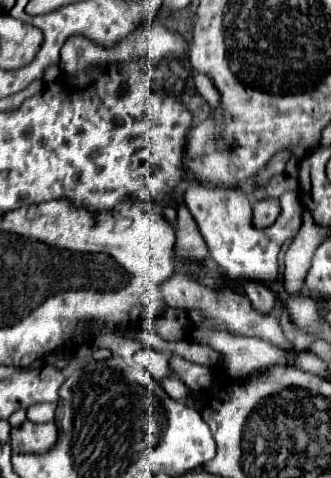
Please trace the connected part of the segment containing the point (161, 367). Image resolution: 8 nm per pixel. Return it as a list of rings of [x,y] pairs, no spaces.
[[[142,348],[134,354],[134,362],[144,366],[148,370],[150,376],[154,376],[156,380],[162,380],[164,376],[168,376],[168,358],[166,354],[154,350],[154,348]]]

